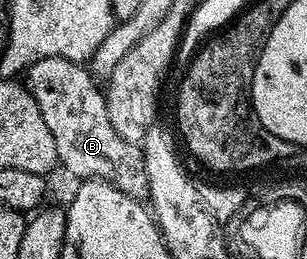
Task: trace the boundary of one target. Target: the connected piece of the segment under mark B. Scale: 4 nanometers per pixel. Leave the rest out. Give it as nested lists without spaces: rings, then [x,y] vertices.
[[[47,56],[36,61],[27,69],[26,86],[32,91],[34,102],[38,102],[38,110],[42,110],[42,118],[50,134],[54,134],[54,146],[58,146],[58,161],[72,176],[80,176],[84,180],[104,180],[118,190],[137,198],[148,195],[148,179],[144,165],[144,152],[139,143],[122,138],[114,130],[108,113],[108,102],[103,91],[100,92],[98,81],[84,64],[76,64],[61,56]]]

